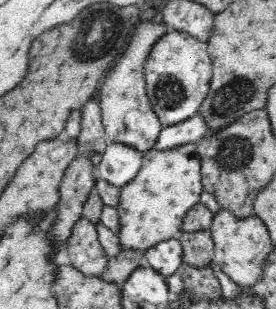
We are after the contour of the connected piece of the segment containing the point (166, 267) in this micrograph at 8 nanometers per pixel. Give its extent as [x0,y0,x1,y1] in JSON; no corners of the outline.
[144,238,184,277]

